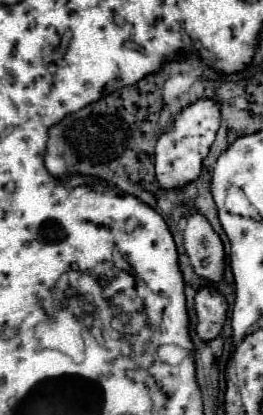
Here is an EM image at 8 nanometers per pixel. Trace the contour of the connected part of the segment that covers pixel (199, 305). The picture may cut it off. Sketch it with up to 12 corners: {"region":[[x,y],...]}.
{"region":[[204,287],[196,293],[198,335],[212,341],[226,321],[226,301]]}

